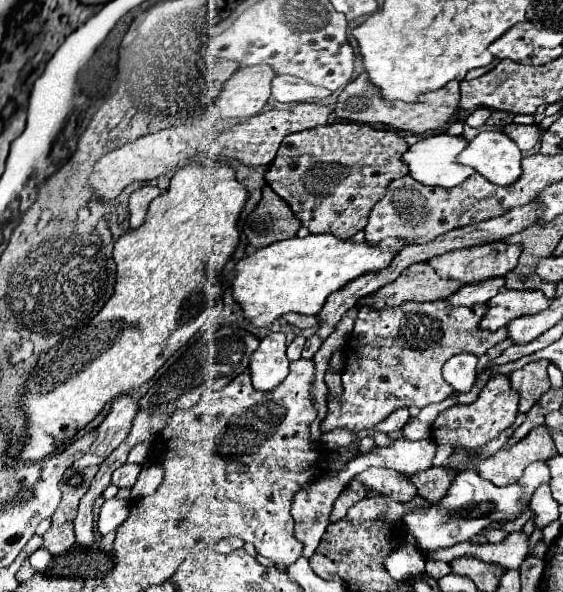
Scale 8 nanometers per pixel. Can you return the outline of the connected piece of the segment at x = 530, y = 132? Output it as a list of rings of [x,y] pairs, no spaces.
[[[511,123],[503,129],[503,133],[507,137],[511,137],[519,145],[521,151],[529,151],[537,145],[543,129],[539,125],[515,125],[515,123]]]

